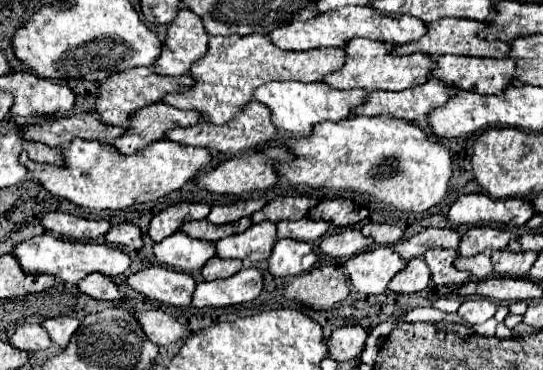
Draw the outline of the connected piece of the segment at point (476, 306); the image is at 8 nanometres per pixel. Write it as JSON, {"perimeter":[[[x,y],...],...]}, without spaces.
{"perimeter":[[[469,298],[461,304],[459,308],[459,316],[463,316],[467,322],[471,324],[481,324],[489,318],[493,318],[493,314],[497,312],[499,304],[487,298]]]}

